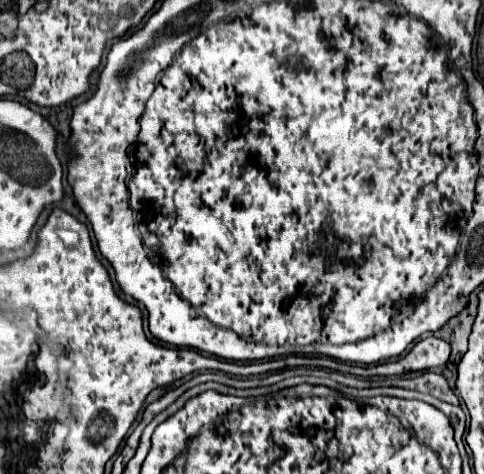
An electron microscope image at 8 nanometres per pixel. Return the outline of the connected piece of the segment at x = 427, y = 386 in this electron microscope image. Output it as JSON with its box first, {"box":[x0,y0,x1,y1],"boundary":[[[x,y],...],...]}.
{"box":[384,372,458,404],"boundary":[[[424,372],[420,376],[414,376],[414,378],[386,378],[384,384],[388,386],[400,386],[400,388],[410,388],[410,390],[418,390],[418,392],[426,392],[426,394],[432,394],[444,402],[450,402],[450,404],[458,404],[458,398],[456,394],[450,390],[446,378],[442,374],[434,374],[434,372]]]}

